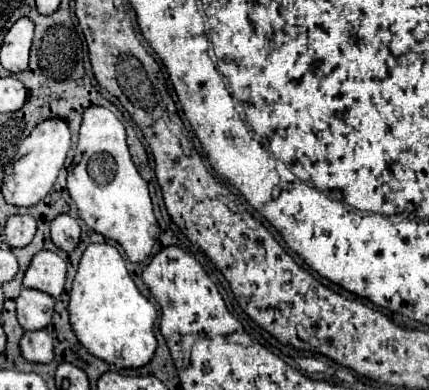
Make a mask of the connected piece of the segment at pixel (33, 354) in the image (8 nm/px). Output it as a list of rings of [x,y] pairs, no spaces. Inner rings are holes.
[[[24,331],[20,339],[20,351],[26,361],[50,363],[54,359],[52,337],[46,331]]]

